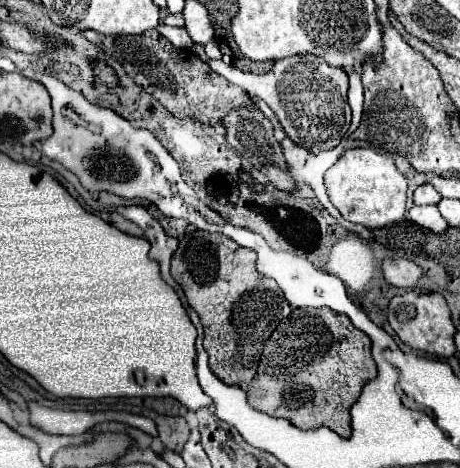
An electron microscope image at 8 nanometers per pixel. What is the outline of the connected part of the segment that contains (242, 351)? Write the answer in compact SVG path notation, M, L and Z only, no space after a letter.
M194 230L180 240L180 246L172 256L172 276L182 286L188 304L200 316L204 326L204 350L210 358L210 370L226 384L250 384L256 374L264 344L278 328L280 321L287 318L292 310L278 284L256 270L256 252L238 246L226 236Z

